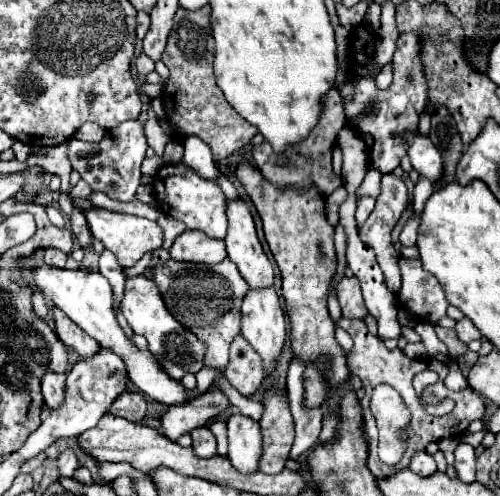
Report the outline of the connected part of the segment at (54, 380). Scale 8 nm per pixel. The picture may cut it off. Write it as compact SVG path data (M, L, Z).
M46 374L42 378L44 402L50 408L60 408L66 400L66 374Z

